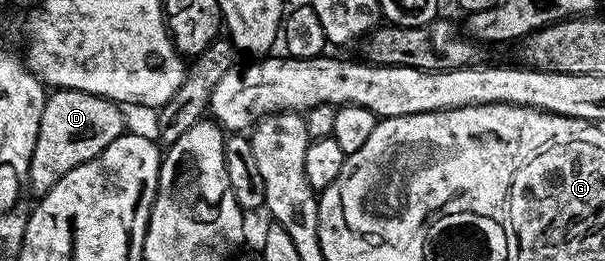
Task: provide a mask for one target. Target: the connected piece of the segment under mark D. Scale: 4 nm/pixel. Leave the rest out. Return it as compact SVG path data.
M61 88L47 95L40 118L40 131L29 165L30 194L43 198L72 168L94 159L112 142L125 133L123 110L109 98L92 93Z

